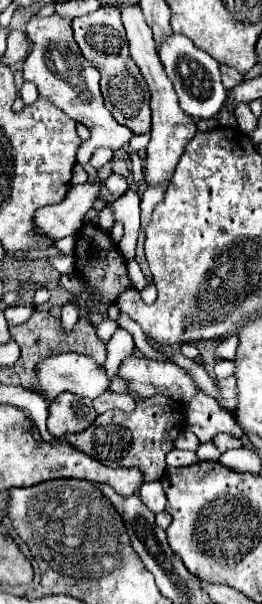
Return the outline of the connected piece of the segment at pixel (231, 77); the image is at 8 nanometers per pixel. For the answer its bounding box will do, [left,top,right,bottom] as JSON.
[220,65,242,89]

